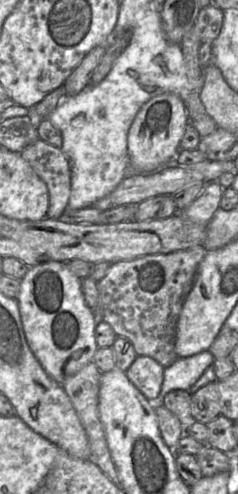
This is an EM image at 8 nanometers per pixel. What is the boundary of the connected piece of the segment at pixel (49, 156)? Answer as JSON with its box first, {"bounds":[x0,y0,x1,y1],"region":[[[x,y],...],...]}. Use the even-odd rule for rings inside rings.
{"bounds":[20,139,71,219],"region":[[[38,139],[20,155],[45,182],[49,193],[47,217],[60,219],[68,208],[71,192],[71,169],[60,148]]]}

